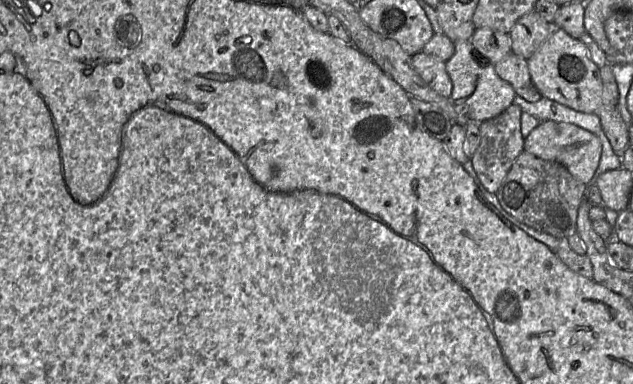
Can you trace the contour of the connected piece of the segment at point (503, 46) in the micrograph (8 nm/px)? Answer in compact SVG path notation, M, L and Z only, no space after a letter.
M490 28L476 29L470 39L473 45L472 55L481 55L485 62L495 65L511 53L511 38L509 33L503 33Z

